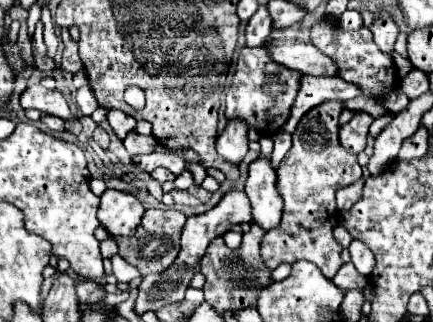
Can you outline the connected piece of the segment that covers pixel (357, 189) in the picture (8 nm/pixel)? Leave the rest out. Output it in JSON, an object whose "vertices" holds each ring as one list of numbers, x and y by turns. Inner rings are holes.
{"vertices":[[360,178,358,182,342,188,336,192,336,200,338,200,338,210,344,212,344,210,350,210,354,206,354,202,358,202,358,198,362,196,362,184,364,184,364,178]]}

